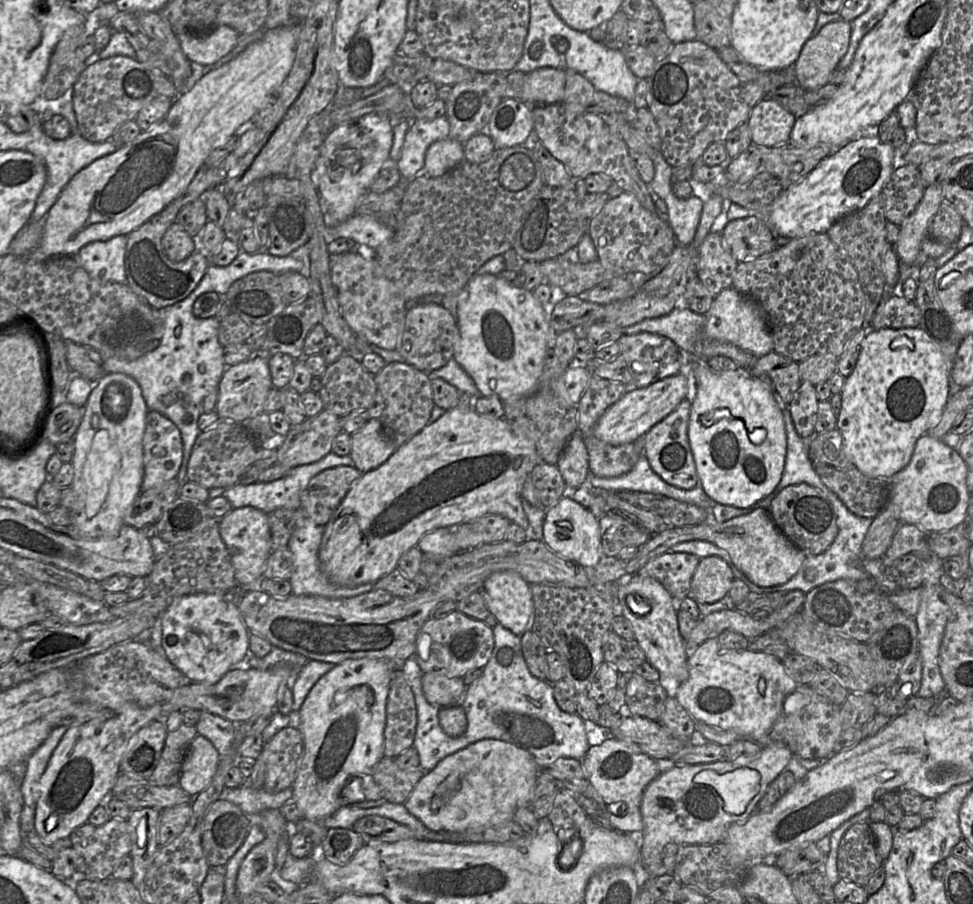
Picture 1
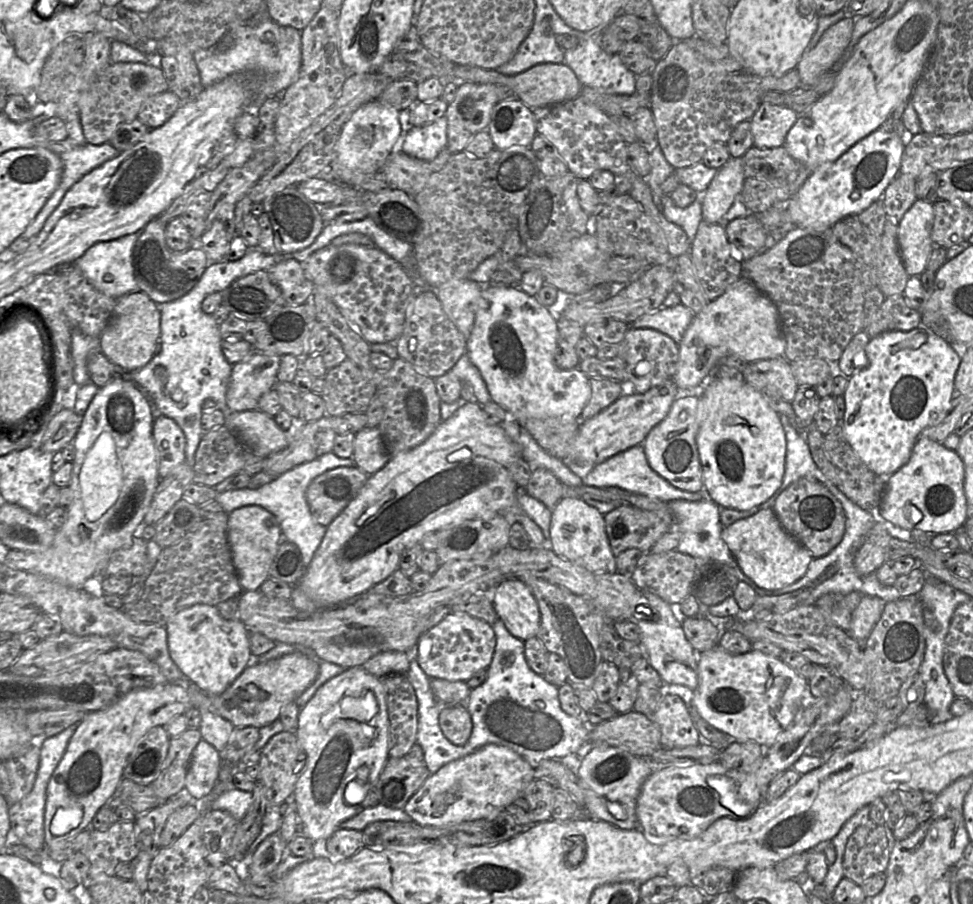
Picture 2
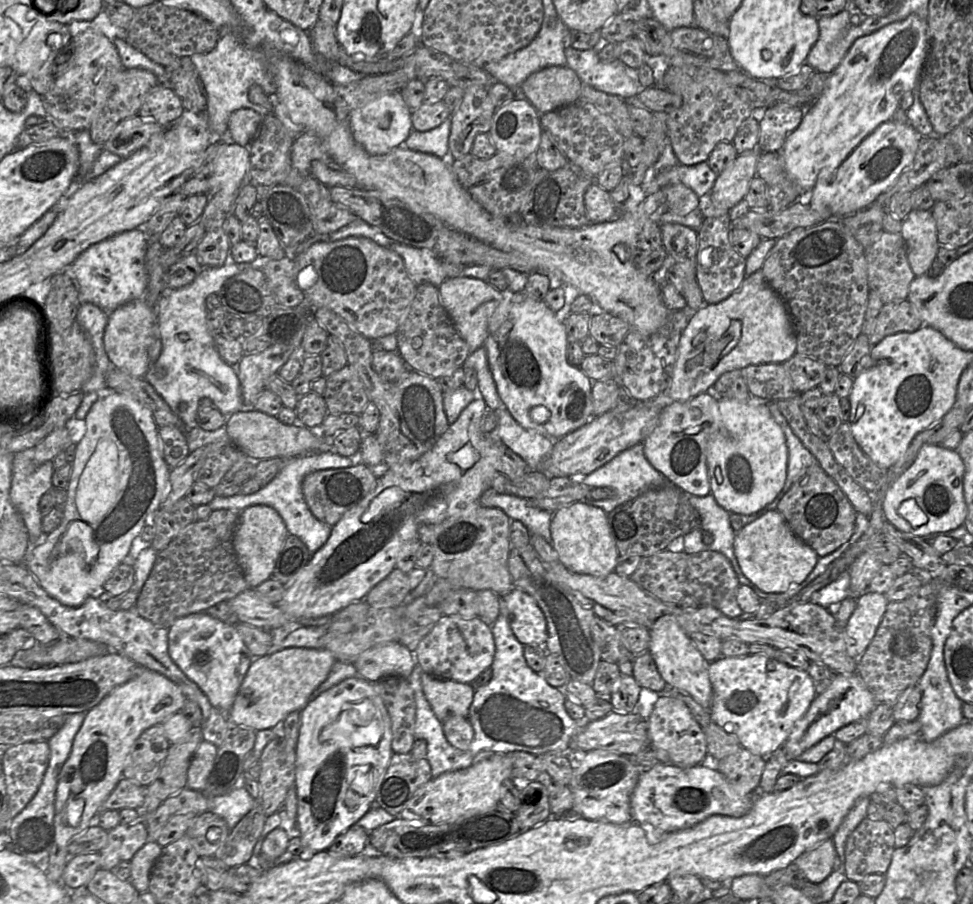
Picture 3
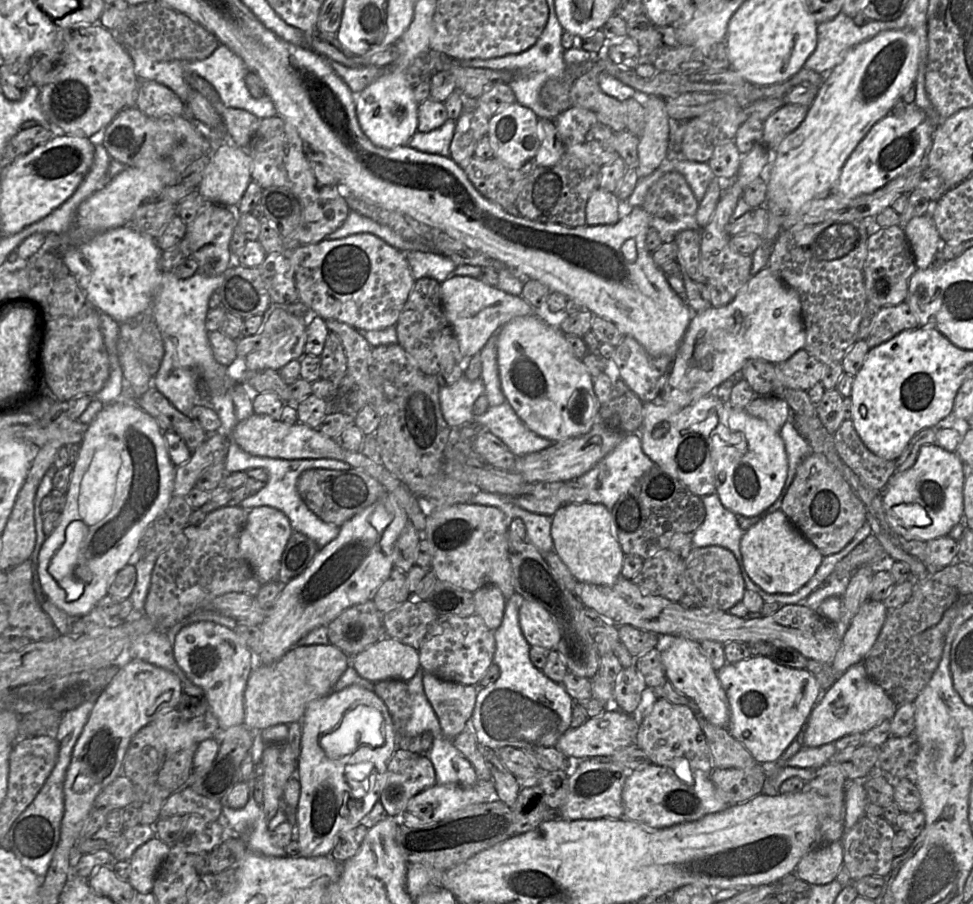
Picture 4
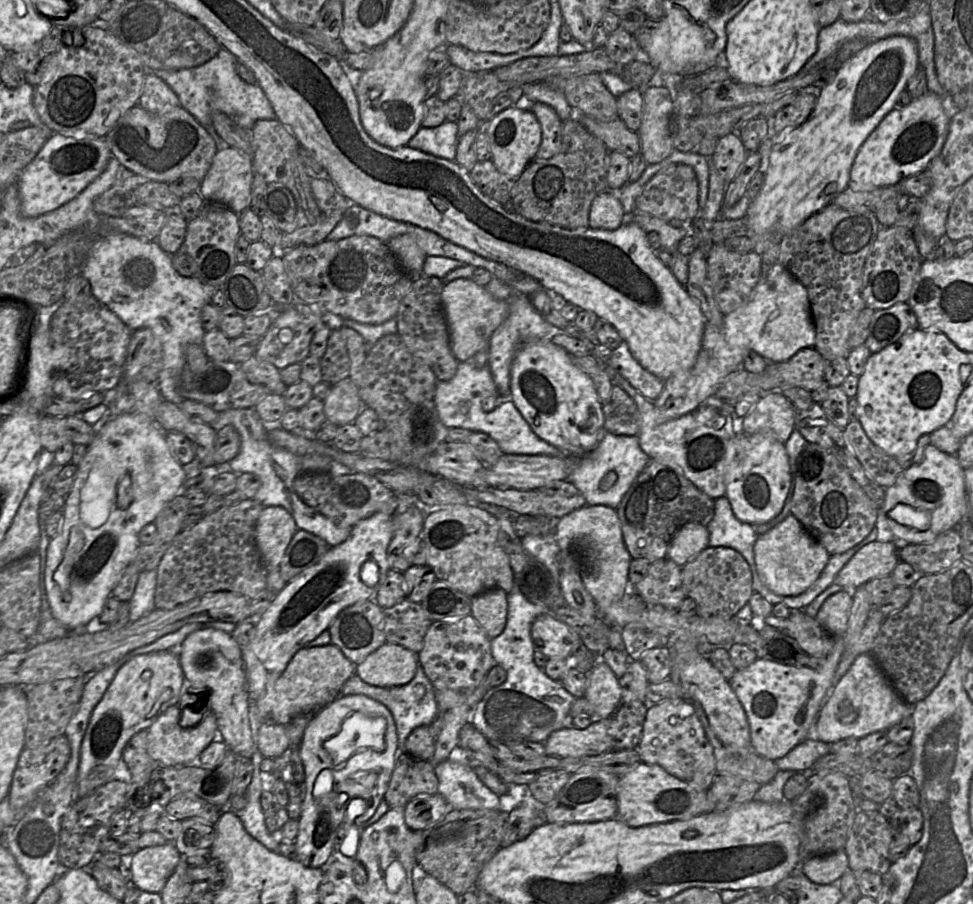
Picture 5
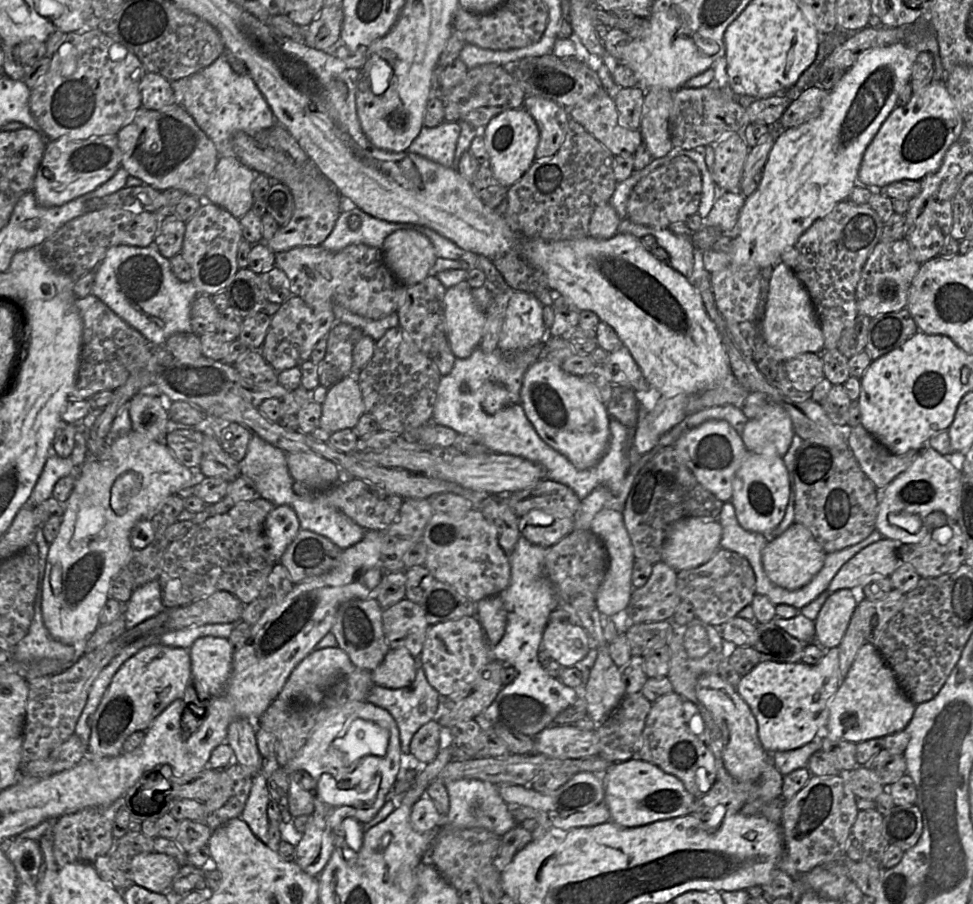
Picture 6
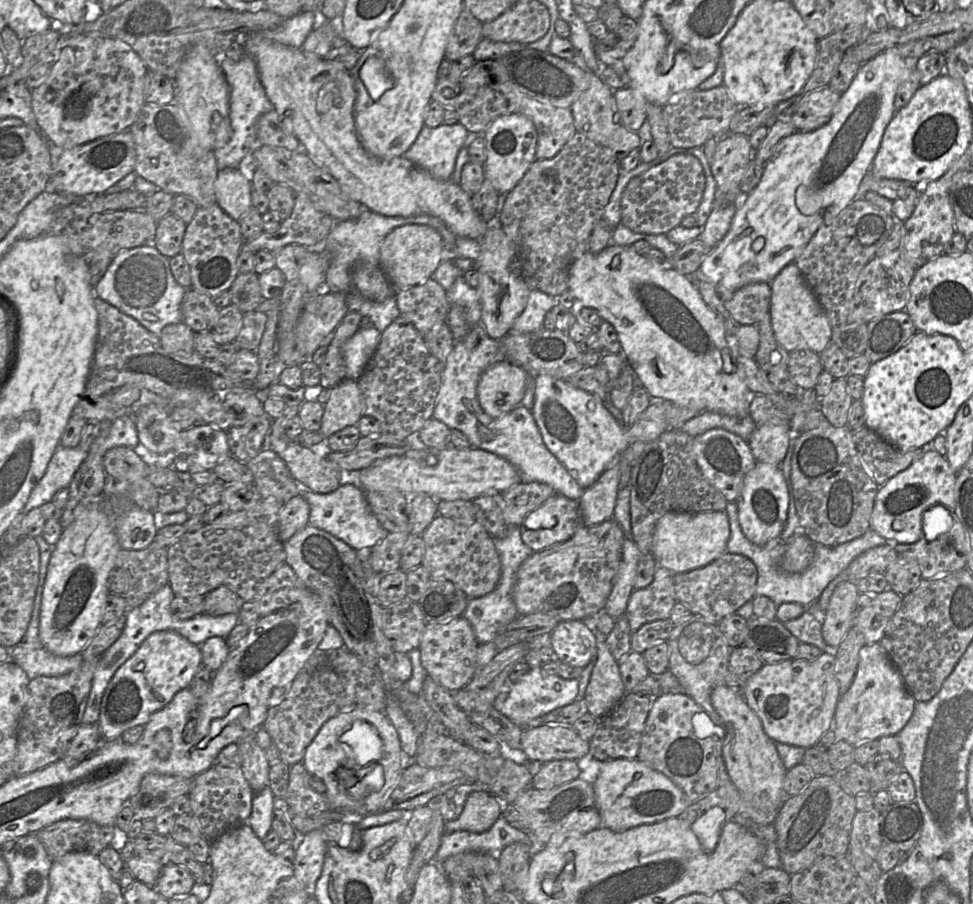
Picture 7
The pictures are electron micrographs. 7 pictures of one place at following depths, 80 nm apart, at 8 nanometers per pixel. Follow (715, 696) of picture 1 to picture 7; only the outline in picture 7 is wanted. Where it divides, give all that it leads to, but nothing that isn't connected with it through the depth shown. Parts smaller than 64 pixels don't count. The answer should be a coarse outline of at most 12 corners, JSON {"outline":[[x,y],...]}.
{"outline":[[835,651],[765,663],[743,698],[774,742],[833,729]]}

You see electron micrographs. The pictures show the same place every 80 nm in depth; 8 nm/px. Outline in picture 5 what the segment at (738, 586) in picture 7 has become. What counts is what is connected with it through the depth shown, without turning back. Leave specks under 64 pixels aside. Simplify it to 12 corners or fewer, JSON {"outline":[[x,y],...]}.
{"outline":[[707,547],[681,567],[702,617],[730,619],[754,593],[749,564]]}

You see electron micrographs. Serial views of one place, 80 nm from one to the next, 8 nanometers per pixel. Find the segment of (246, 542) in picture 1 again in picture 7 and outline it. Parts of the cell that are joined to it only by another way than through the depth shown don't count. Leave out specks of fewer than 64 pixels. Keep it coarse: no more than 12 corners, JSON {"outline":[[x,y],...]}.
{"outline":[[301,496],[282,505],[279,538],[284,543],[309,523]]}

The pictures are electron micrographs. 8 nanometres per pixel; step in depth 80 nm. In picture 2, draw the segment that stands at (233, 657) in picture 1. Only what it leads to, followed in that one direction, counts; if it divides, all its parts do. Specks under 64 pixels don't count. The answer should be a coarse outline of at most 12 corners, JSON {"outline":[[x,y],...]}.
{"outline":[[195,604],[165,624],[177,667],[219,695],[250,665],[248,629]]}

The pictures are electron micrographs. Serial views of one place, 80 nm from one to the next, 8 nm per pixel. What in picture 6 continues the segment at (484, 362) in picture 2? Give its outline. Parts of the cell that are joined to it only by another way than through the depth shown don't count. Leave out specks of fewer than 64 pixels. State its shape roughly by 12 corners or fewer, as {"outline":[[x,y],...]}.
{"outline":[[539,359],[521,405],[541,439],[596,465],[610,416],[583,377]]}

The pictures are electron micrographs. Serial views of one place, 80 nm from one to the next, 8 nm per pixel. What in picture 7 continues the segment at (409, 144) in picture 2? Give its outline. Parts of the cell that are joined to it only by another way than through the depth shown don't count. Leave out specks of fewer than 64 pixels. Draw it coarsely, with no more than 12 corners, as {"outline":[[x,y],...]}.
{"outline":[[460,123],[422,128],[402,156],[450,180],[468,137]]}

